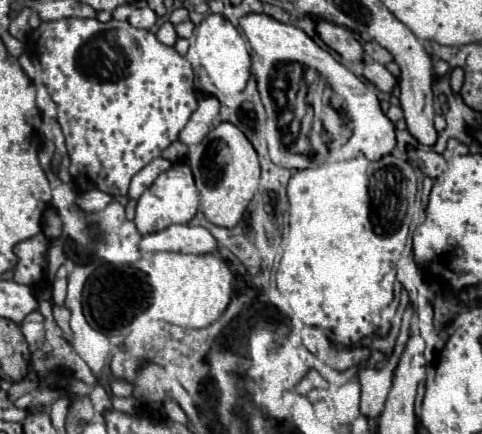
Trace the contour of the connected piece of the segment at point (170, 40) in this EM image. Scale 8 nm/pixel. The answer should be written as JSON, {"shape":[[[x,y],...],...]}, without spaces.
{"shape":[[[167,21],[167,23],[163,23],[163,25],[159,27],[159,31],[157,31],[157,39],[159,39],[161,43],[169,45],[169,47],[173,47],[173,45],[175,45],[177,35],[175,35],[175,29],[173,29],[173,25],[171,25],[169,21]]]}

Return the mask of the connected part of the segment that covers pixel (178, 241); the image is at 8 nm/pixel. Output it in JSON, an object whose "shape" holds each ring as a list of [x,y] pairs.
{"shape":[[[171,225],[159,233],[145,235],[141,239],[143,251],[179,251],[193,255],[215,253],[219,243],[205,227],[193,225]]]}

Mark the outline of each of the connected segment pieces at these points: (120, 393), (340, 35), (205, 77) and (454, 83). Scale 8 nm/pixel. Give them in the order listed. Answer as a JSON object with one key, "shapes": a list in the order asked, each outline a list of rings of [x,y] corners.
{"shapes":[[[[115,379],[115,381],[111,383],[111,391],[113,391],[113,395],[117,395],[117,397],[131,397],[133,385],[131,385],[129,381],[125,381],[125,379]]],[[[317,21],[315,29],[317,29],[319,39],[325,45],[329,45],[333,51],[337,51],[345,61],[363,59],[363,47],[347,27],[341,27],[341,25],[335,25],[329,21]]],[[[209,13],[195,29],[195,51],[197,55],[189,55],[195,81],[206,92],[215,95],[221,101],[233,101],[237,91],[247,85],[251,75],[251,59],[241,33],[231,25],[231,21],[223,15]]],[[[455,67],[449,71],[449,85],[451,85],[451,91],[457,95],[463,85],[463,69],[461,67]]]]}

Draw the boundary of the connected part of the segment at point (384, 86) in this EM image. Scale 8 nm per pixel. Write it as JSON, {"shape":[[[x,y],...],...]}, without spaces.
{"shape":[[[365,59],[365,69],[363,69],[363,77],[367,81],[371,81],[377,89],[385,91],[385,93],[391,93],[391,89],[395,87],[397,79],[377,61],[371,61],[371,59]]]}

